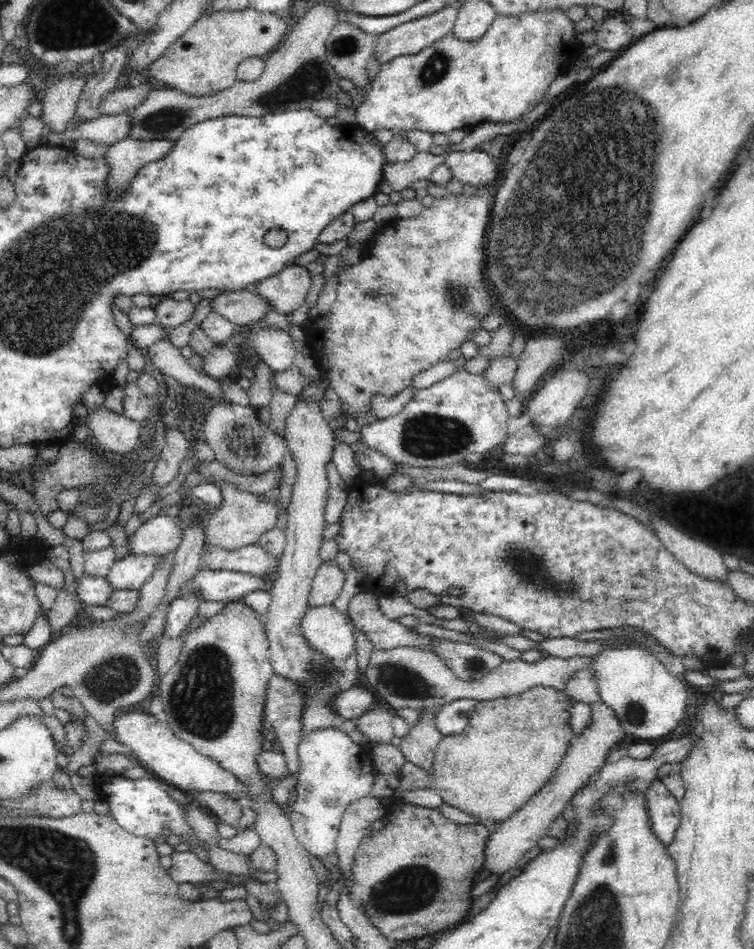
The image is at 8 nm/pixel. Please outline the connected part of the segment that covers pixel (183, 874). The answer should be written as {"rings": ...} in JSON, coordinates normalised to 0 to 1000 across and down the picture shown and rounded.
{"rings":[[[256,897],[228,899],[227,904],[227,913],[220,919],[236,932],[252,930],[257,933],[260,930],[279,929],[279,927],[297,927],[297,929],[317,933],[321,929],[318,924],[289,922],[286,918],[281,918],[281,914],[276,909],[265,906]]]}

